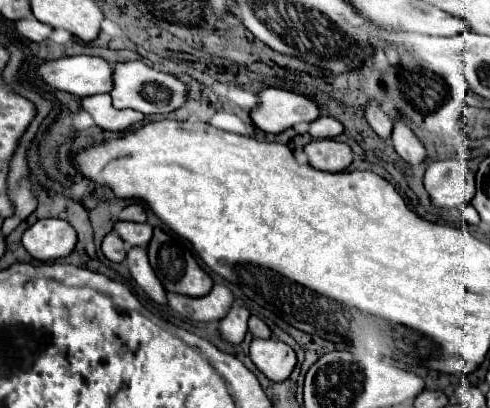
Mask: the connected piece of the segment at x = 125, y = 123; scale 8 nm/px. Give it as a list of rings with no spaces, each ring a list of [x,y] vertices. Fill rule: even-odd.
[[[94,94],[80,100],[80,106],[94,118],[96,126],[110,132],[126,130],[128,126],[142,122],[144,116],[134,110],[116,110],[108,94]]]

